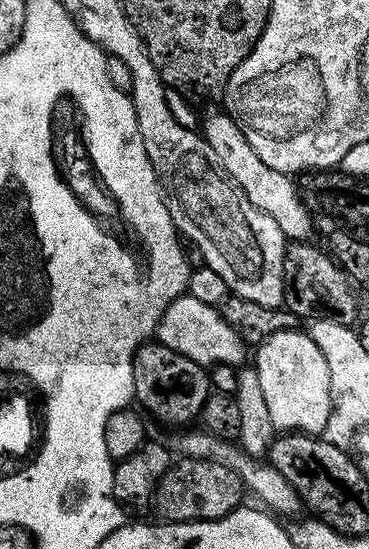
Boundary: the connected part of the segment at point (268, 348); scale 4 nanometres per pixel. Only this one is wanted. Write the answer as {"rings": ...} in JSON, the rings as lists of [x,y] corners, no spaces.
{"rings":[[[302,329],[282,330],[272,338],[265,338],[258,343],[253,359],[255,370],[261,376],[261,389],[269,408],[269,420],[273,420],[276,431],[298,432],[300,434],[322,435],[329,420],[331,411],[331,389],[329,388],[329,364],[325,364],[325,356],[321,348],[311,338],[310,333]]]}

